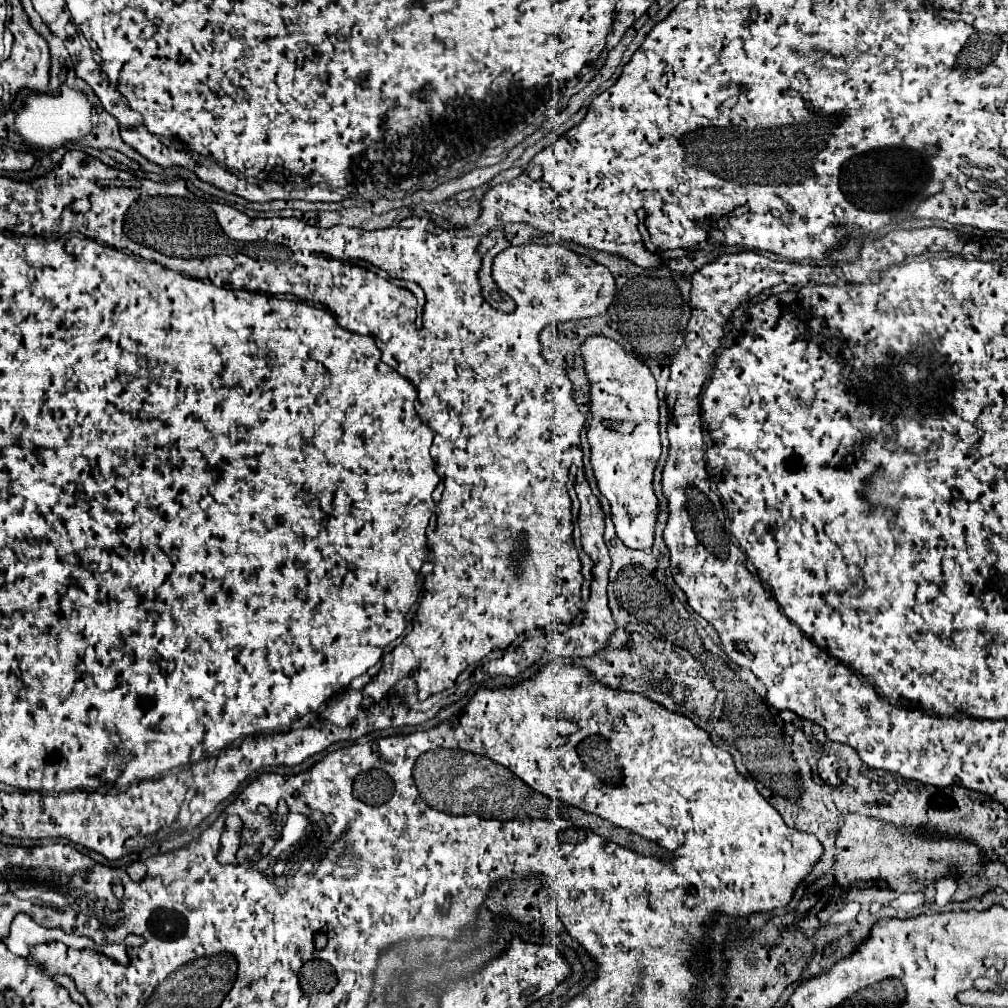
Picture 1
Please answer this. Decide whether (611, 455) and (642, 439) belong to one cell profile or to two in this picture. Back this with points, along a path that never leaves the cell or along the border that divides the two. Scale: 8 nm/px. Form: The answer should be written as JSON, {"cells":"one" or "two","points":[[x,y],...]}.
{"cells":"one","points":[[612,447]]}

